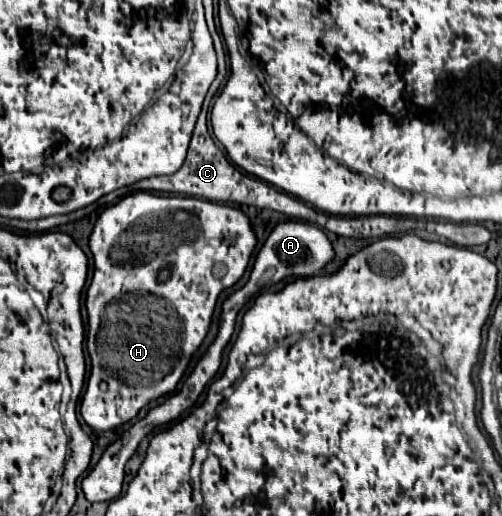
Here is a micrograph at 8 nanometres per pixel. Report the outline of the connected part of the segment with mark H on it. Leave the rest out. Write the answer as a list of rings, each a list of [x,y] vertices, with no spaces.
[[[133,192],[129,196],[125,196],[121,202],[109,206],[107,210],[103,210],[93,226],[93,232],[89,236],[89,248],[95,260],[95,270],[93,270],[93,278],[91,284],[87,288],[87,298],[85,298],[85,308],[87,308],[87,354],[91,358],[91,372],[89,372],[89,380],[87,380],[87,388],[83,392],[81,398],[81,416],[85,420],[85,424],[89,428],[93,428],[95,432],[107,432],[107,430],[115,430],[119,426],[123,426],[125,422],[133,420],[139,410],[143,406],[147,406],[149,402],[161,398],[163,394],[171,394],[175,392],[179,380],[183,378],[193,354],[197,352],[197,348],[201,346],[201,342],[205,340],[209,326],[211,326],[211,316],[213,316],[213,308],[215,302],[219,298],[219,294],[225,288],[231,288],[235,282],[241,280],[241,276],[245,274],[245,268],[249,264],[249,258],[255,250],[257,238],[255,238],[255,230],[249,222],[249,216],[241,210],[241,208],[233,208],[233,206],[225,206],[225,204],[215,204],[209,200],[201,200],[201,198],[189,198],[189,196],[161,196],[161,194],[153,194],[153,192]]]

